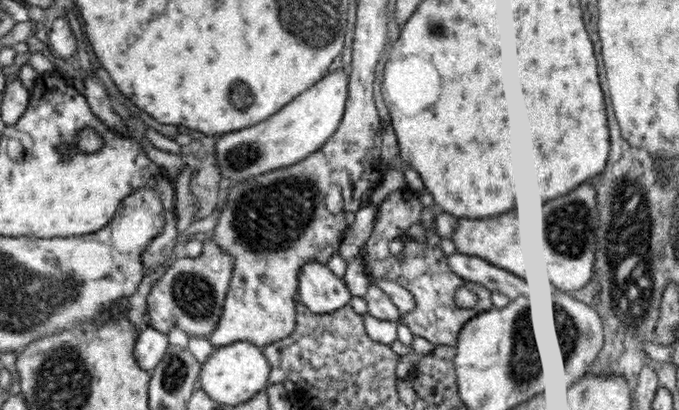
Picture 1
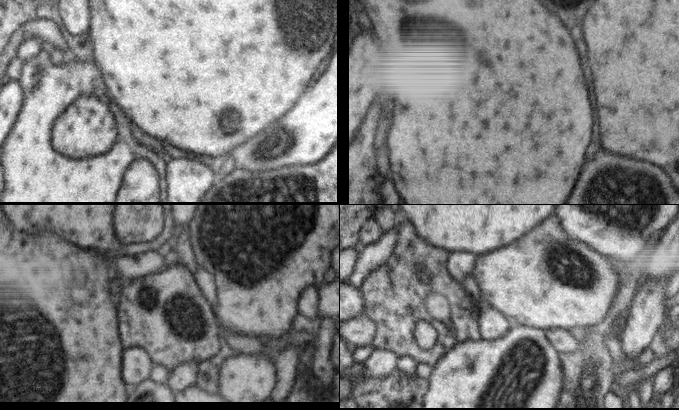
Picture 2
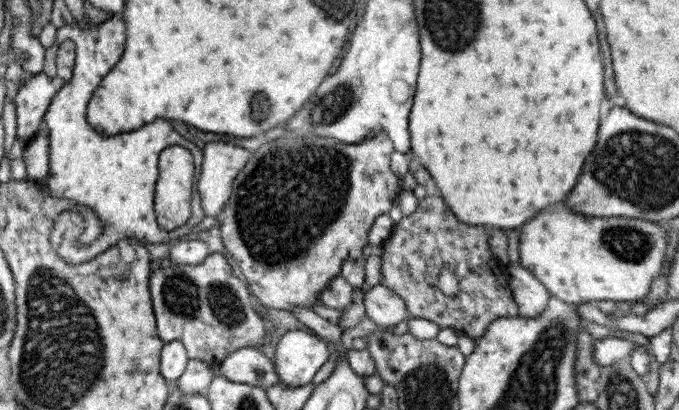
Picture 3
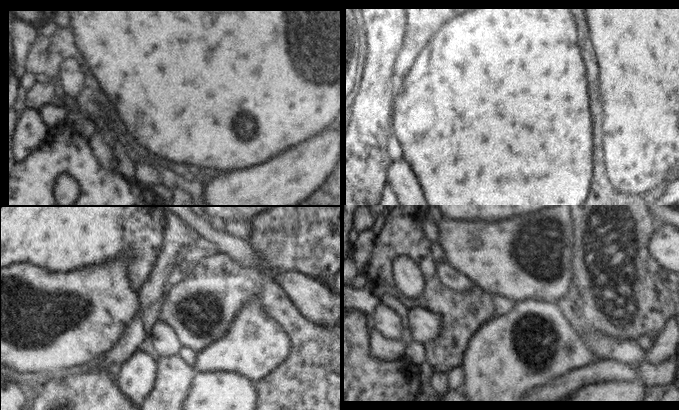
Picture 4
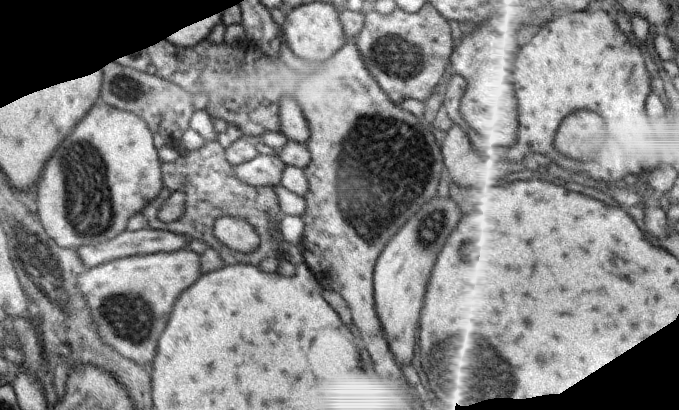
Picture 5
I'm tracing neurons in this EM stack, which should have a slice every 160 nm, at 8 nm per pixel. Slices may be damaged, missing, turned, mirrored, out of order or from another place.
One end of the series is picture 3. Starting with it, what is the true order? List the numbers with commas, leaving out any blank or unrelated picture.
3, 2, 5, 1, 4

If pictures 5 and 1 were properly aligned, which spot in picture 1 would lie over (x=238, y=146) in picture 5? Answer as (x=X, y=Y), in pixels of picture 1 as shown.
(x=378, y=314)

